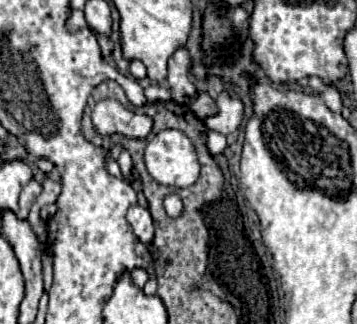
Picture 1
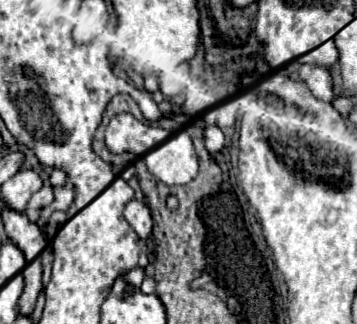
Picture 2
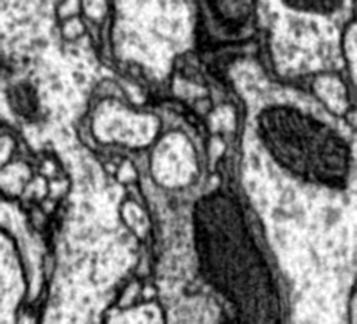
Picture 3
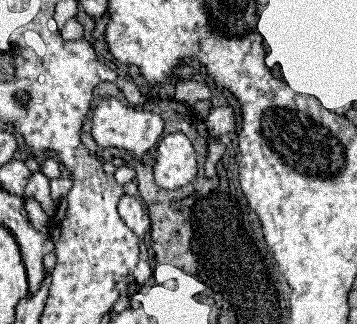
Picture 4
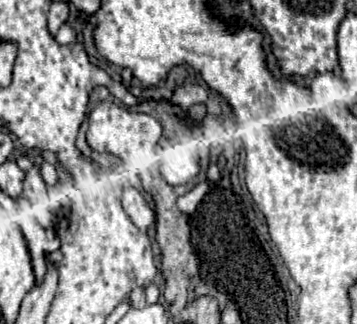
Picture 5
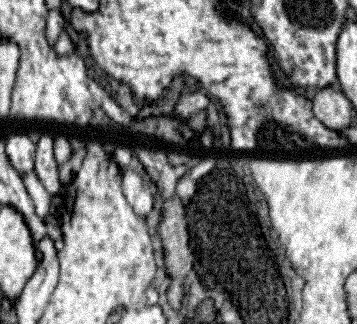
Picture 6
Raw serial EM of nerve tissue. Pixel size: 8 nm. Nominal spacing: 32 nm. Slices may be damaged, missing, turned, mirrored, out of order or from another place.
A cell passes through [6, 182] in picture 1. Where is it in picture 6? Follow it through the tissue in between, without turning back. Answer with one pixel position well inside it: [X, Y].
[21, 150]

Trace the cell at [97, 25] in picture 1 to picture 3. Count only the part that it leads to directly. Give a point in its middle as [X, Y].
[95, 5]

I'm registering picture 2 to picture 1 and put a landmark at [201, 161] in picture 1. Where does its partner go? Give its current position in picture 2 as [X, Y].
[199, 156]

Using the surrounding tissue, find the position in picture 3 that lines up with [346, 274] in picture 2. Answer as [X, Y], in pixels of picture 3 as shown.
[345, 276]

